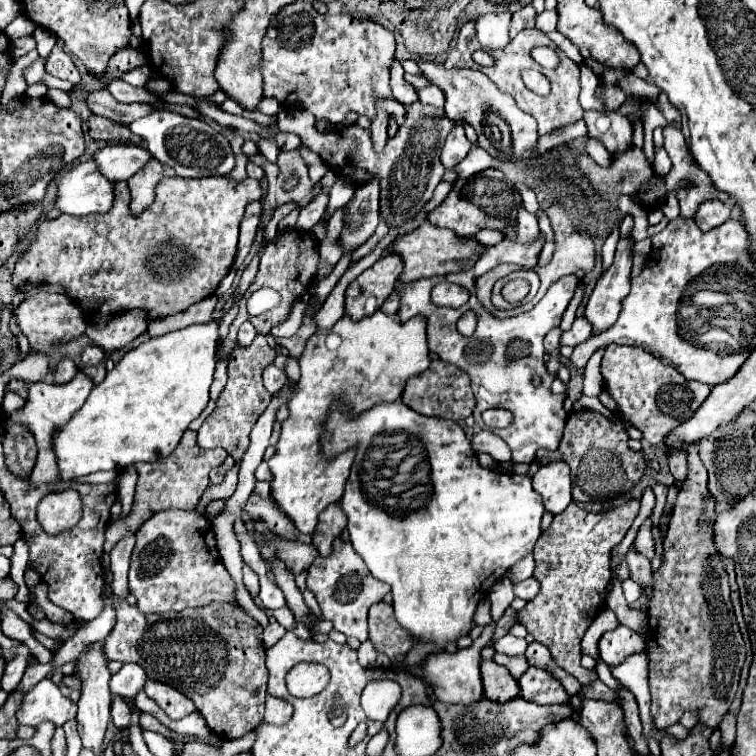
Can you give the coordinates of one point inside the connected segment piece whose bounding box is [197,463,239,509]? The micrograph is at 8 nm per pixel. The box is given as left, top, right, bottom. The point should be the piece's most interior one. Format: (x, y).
(224, 490)

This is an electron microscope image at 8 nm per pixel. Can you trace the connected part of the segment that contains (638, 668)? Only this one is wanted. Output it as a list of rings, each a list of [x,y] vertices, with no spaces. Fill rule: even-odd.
[[[645,651],[633,653],[621,665],[611,667],[611,673],[637,697],[641,719],[643,719],[643,731],[645,731],[645,737],[649,737],[653,719],[649,715],[651,697],[649,697],[649,685],[647,685],[647,655],[645,655]]]

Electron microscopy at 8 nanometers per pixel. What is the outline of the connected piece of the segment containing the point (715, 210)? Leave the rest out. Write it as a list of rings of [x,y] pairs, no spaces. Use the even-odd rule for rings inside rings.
[[[707,201],[697,211],[695,223],[701,231],[711,231],[711,229],[719,227],[721,223],[725,223],[729,217],[731,217],[729,205],[725,205],[723,201]]]

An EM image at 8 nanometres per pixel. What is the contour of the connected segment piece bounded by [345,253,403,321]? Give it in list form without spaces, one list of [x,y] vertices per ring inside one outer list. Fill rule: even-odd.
[[[387,253],[373,267],[363,271],[345,293],[345,313],[353,321],[377,311],[395,289],[395,283],[403,271],[403,259],[399,253]]]

